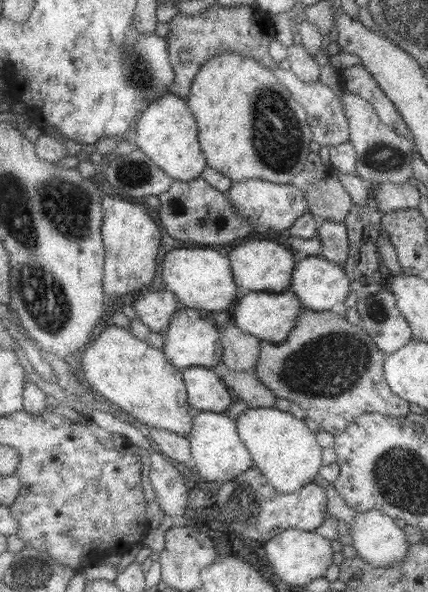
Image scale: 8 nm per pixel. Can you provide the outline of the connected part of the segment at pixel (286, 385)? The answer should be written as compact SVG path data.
M302 310L288 339L282 343L260 342L260 356L255 368L256 376L279 398L297 404L318 423L322 430L336 436L346 430L358 416L379 413L384 416L404 417L410 413L410 404L394 394L385 379L384 369L387 356L377 348L361 325L352 325L345 317L326 310L313 312Z

